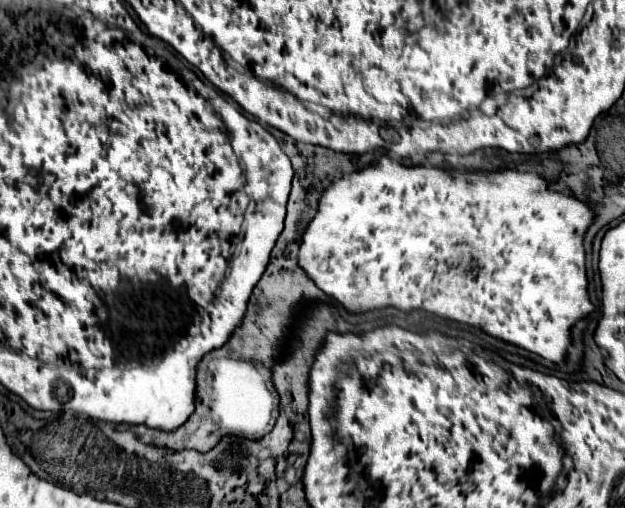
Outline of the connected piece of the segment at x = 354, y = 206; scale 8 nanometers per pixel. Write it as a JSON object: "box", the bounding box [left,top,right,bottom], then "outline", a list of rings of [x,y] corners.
{"box":[298,156,594,362],"outline":[[[382,156],[376,164],[352,172],[344,180],[334,182],[320,198],[320,210],[316,218],[310,222],[306,232],[302,234],[302,244],[298,252],[300,266],[308,272],[308,276],[316,282],[316,286],[338,300],[342,306],[346,306],[350,312],[366,312],[380,306],[396,306],[400,310],[410,308],[424,308],[428,312],[434,312],[438,316],[446,316],[458,322],[474,324],[484,328],[488,334],[502,338],[510,344],[516,344],[520,348],[526,348],[546,360],[562,362],[570,344],[570,328],[576,320],[584,318],[588,312],[594,310],[594,306],[588,300],[586,294],[586,268],[584,268],[584,248],[582,238],[586,228],[592,224],[594,212],[588,210],[586,204],[578,202],[570,192],[550,192],[546,190],[546,182],[538,182],[534,174],[516,172],[516,170],[502,170],[500,174],[448,174],[442,168],[430,168],[430,166],[416,166],[406,168],[398,160],[392,160],[388,156]]]}

